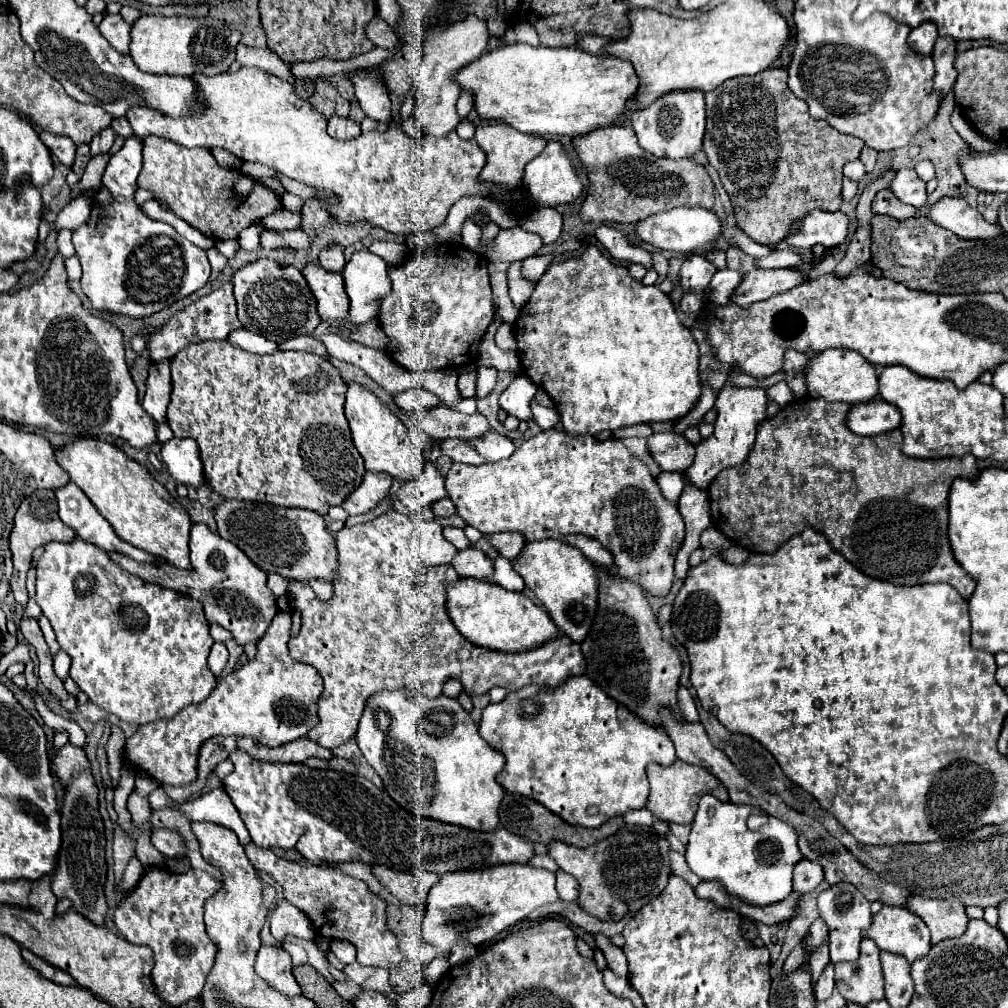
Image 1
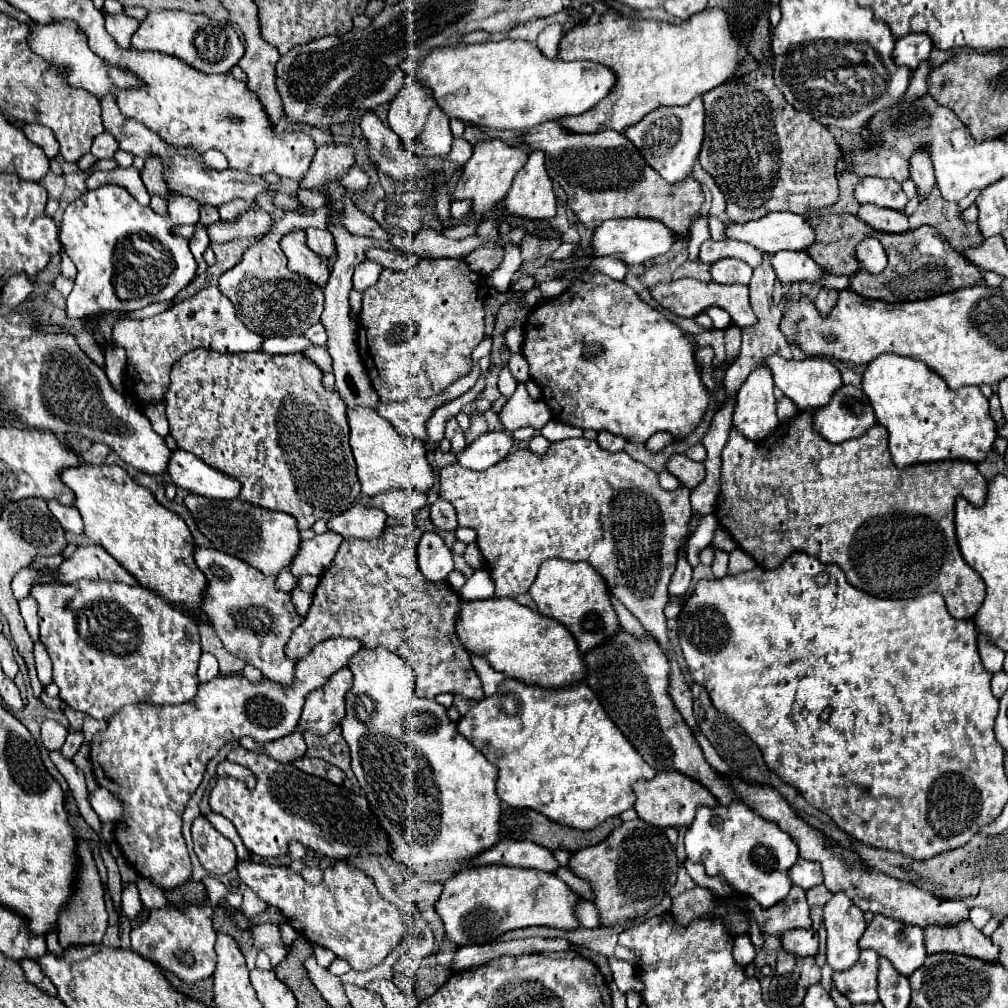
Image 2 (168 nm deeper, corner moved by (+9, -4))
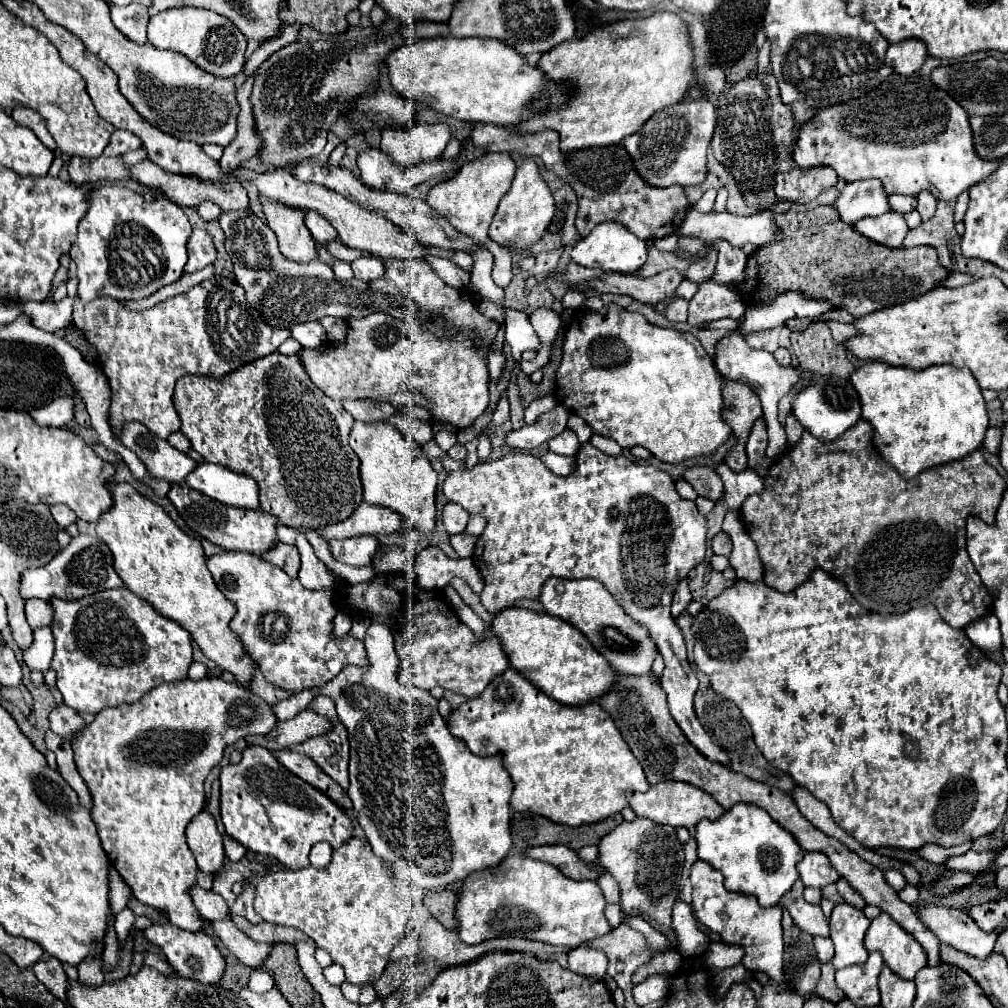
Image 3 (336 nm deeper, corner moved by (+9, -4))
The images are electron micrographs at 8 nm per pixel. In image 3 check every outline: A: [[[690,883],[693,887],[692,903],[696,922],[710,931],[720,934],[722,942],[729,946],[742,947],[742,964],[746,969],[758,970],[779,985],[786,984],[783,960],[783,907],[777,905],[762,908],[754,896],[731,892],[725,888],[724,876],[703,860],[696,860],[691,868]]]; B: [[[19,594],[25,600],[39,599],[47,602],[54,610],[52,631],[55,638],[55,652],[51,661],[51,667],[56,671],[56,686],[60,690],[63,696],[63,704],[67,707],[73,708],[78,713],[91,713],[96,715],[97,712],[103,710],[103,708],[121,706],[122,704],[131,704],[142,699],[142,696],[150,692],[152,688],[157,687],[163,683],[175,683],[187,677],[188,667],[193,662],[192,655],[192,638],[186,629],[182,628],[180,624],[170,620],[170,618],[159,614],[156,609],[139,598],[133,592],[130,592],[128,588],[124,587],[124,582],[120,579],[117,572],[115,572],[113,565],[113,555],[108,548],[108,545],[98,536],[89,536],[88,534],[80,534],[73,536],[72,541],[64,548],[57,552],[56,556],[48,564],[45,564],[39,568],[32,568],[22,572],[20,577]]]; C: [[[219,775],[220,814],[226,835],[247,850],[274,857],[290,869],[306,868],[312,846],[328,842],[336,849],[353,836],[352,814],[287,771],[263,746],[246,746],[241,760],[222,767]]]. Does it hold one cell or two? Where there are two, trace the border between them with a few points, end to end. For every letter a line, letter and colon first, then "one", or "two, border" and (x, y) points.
A: one
B: two, border (123, 587), (103, 588), (79, 599), (66, 600), (54, 598), (50, 602), (51, 604)
C: one

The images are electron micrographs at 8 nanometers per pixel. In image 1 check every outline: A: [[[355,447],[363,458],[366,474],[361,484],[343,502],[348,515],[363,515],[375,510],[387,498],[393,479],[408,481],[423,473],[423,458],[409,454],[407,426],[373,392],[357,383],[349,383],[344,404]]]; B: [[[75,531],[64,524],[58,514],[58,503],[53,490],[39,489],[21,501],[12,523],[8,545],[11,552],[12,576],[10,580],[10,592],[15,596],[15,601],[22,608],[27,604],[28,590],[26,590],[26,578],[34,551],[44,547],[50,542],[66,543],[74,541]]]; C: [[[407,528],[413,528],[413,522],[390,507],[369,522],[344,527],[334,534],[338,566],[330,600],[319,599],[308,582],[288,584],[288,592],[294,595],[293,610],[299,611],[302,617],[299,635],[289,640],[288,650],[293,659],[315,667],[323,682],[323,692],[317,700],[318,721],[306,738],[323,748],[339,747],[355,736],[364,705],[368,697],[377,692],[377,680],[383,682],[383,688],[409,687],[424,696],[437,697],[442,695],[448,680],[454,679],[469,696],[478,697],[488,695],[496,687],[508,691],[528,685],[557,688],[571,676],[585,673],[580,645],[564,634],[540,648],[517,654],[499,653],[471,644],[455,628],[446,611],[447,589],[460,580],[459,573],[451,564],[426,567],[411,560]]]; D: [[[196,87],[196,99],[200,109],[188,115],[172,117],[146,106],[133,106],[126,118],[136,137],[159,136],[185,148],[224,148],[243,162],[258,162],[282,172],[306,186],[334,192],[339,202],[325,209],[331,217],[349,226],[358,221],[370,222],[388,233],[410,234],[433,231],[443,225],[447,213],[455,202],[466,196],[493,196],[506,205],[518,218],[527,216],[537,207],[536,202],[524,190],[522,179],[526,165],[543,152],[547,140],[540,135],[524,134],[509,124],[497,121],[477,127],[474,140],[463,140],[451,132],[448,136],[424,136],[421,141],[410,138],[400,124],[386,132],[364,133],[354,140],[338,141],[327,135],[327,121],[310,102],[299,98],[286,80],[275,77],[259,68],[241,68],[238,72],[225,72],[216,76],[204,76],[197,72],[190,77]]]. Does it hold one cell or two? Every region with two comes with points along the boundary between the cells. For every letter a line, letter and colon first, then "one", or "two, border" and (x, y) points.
A: two, border (366, 471), (383, 472), (392, 479)
B: one
C: one
D: two, border (474, 140), (485, 154), (485, 163), (477, 177), (510, 190), (520, 188)

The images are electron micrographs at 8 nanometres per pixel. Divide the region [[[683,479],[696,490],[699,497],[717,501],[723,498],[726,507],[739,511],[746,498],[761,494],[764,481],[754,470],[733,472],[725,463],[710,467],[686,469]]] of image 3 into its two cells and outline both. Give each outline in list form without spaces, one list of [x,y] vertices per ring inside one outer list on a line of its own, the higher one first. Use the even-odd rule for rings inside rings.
[[[725,463],[714,467],[716,473],[723,481],[723,500],[729,509],[739,511],[746,498],[753,494],[761,494],[764,487],[764,481],[754,470],[746,469],[743,472],[733,472]]]
[[[688,468],[683,474],[683,479],[687,480],[703,499],[717,501],[723,498],[723,481],[714,468]]]

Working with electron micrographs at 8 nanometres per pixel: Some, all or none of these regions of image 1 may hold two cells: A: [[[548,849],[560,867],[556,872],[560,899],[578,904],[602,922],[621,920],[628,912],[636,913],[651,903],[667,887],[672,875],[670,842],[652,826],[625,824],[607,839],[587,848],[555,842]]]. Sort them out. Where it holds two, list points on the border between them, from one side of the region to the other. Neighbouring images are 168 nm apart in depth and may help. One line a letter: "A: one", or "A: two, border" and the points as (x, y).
A: two, border (560, 869), (569, 873), (576, 880), (579, 887), (578, 903)

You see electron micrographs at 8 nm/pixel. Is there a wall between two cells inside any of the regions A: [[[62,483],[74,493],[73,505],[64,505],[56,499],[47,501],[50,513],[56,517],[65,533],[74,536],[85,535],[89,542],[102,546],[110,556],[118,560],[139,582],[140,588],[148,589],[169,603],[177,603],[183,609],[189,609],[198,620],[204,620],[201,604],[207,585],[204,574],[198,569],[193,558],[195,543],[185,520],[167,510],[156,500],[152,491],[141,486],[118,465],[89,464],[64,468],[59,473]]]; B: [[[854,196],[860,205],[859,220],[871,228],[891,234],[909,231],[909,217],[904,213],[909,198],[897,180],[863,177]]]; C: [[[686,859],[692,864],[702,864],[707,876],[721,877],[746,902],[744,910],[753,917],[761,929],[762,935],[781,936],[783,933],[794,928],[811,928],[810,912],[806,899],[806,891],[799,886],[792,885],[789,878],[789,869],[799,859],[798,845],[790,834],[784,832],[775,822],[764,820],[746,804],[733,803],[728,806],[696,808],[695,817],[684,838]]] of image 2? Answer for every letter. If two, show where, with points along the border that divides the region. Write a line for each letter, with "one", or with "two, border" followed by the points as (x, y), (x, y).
A: two, border (72, 505), (81, 515), (85, 534)
B: two, border (860, 205), (863, 203), (875, 203), (878, 206), (891, 207), (895, 210), (903, 211)
C: two, border (793, 885), (780, 901), (766, 908), (760, 906), (749, 896), (740, 896)

